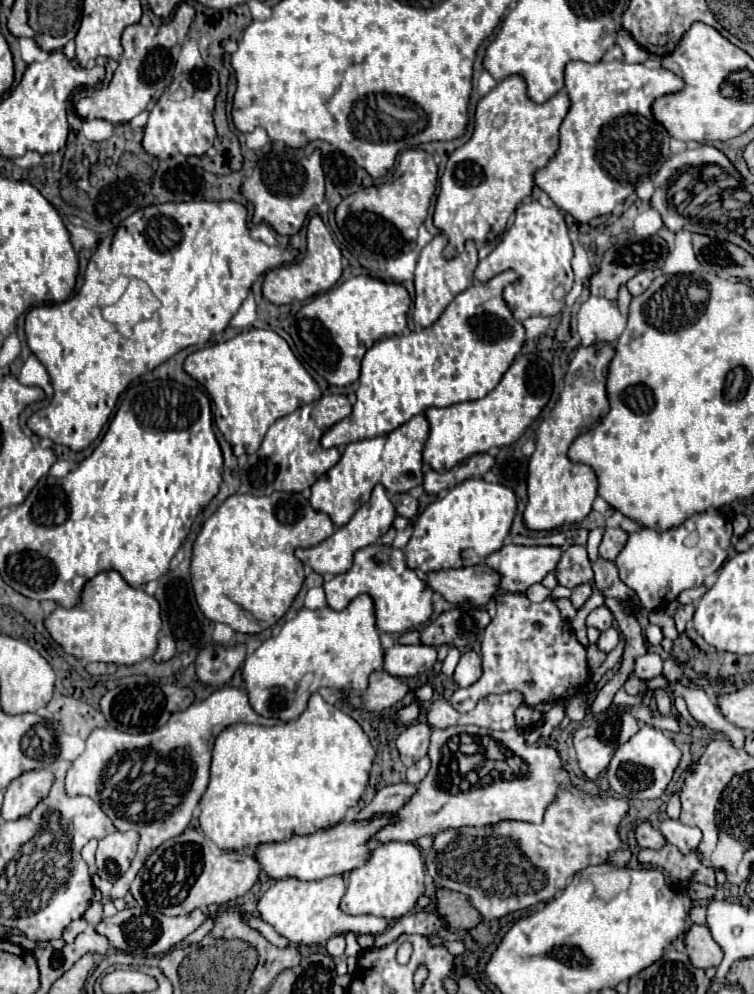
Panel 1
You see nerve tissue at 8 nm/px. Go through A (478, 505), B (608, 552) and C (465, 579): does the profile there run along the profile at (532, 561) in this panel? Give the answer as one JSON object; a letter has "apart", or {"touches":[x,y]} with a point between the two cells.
{"A":{"touches":[493,552]},"B":"apart","C":{"touches":[496,572]}}

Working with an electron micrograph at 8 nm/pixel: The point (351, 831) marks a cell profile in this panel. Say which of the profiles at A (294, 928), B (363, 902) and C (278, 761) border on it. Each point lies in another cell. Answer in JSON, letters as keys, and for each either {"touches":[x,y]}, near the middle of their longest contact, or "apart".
{"A":{"touches":[309,880]},"B":{"touches":[361,864]},"C":{"touches":[301,834]}}

